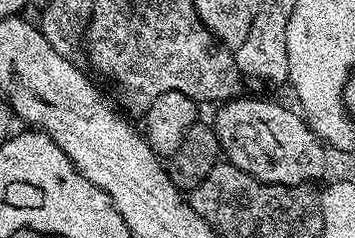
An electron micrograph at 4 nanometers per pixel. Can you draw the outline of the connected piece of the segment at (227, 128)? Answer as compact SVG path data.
M237 95L217 109L214 128L227 164L271 185L303 185L323 175L326 146L295 108Z

